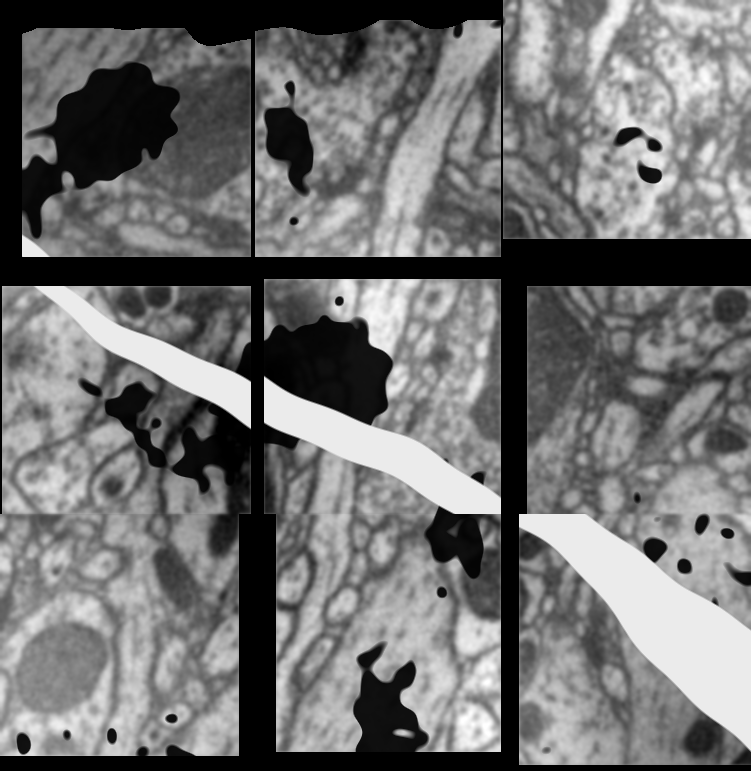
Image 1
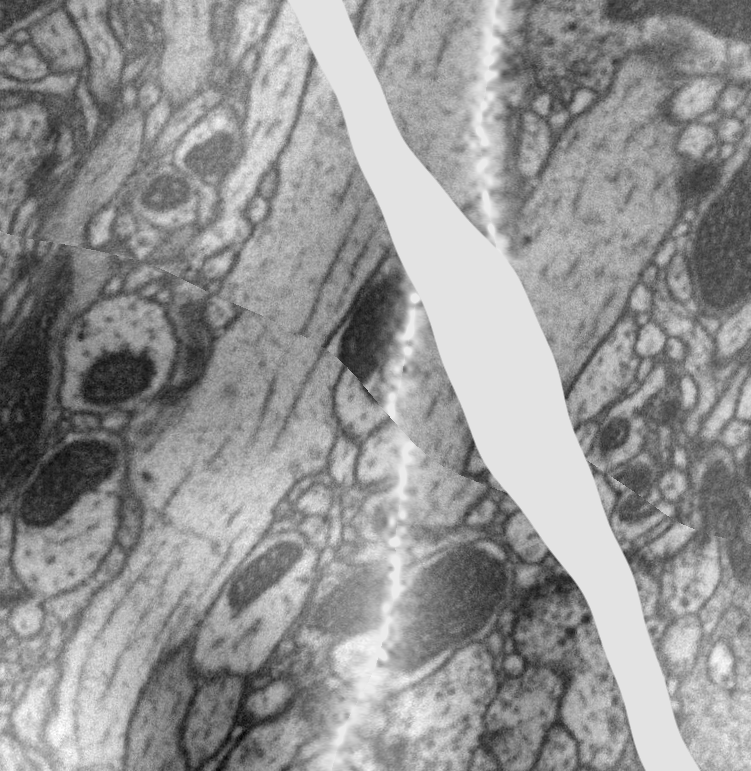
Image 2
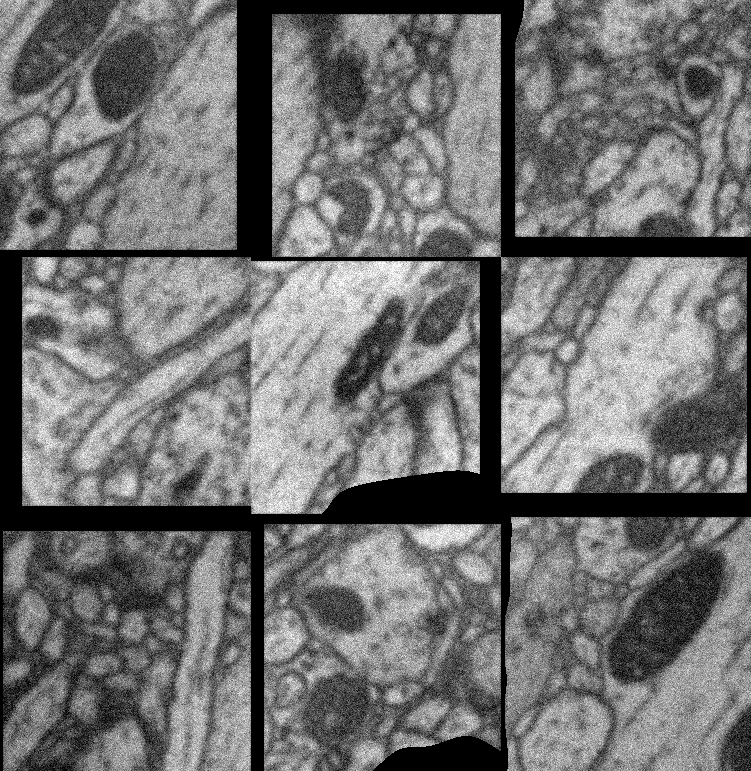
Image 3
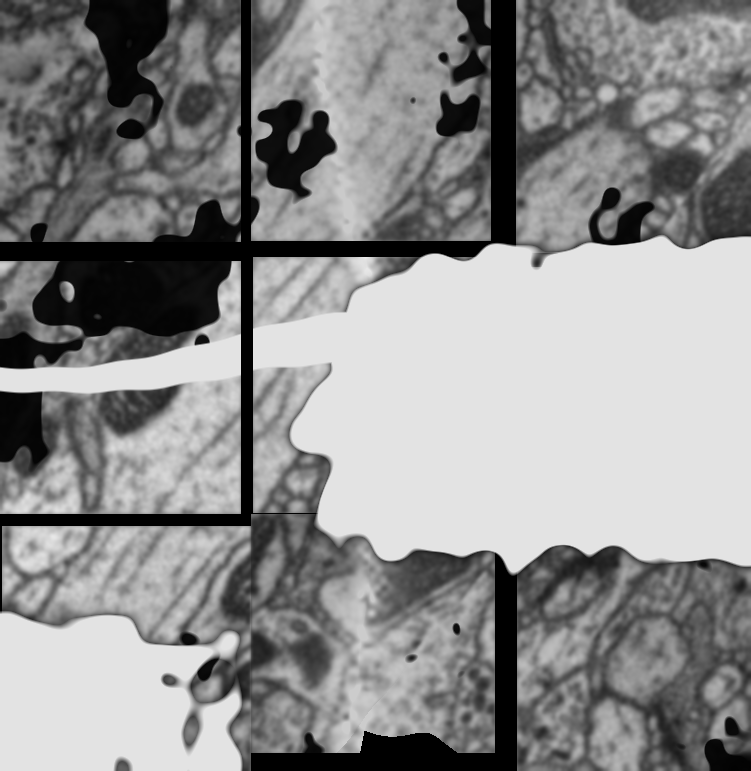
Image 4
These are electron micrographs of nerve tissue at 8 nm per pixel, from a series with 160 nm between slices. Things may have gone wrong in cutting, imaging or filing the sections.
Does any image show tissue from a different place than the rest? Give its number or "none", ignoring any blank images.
none

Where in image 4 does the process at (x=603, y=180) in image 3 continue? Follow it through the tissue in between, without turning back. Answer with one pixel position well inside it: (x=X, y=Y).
(x=136, y=154)

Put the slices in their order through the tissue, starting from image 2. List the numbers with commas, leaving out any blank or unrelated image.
2, 4, 3, 1

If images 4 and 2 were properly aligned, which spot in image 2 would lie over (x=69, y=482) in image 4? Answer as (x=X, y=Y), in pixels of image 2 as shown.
(x=74, y=533)

